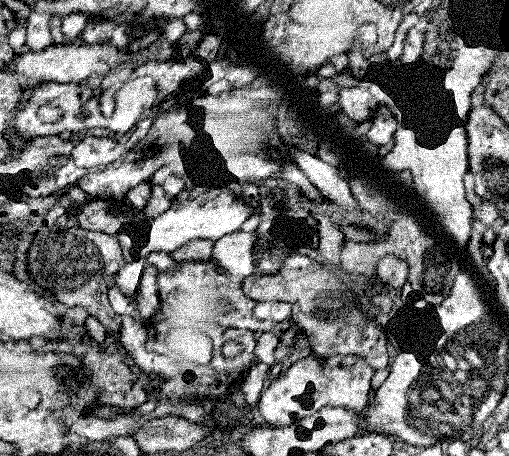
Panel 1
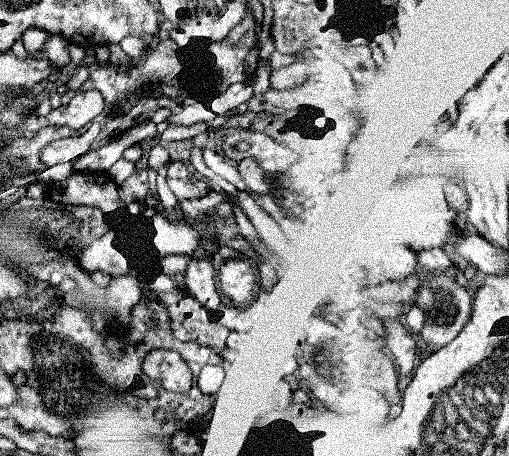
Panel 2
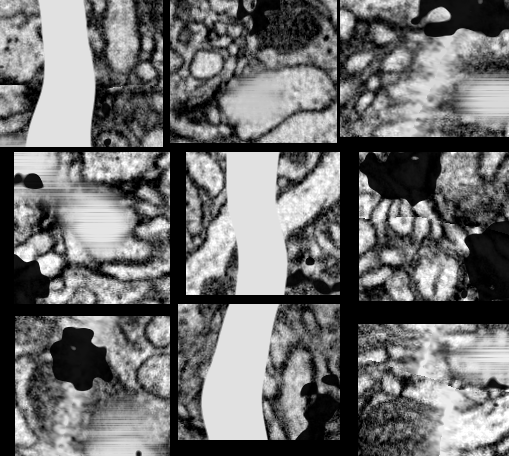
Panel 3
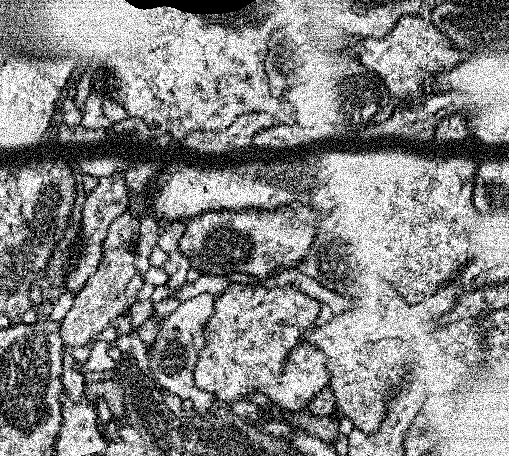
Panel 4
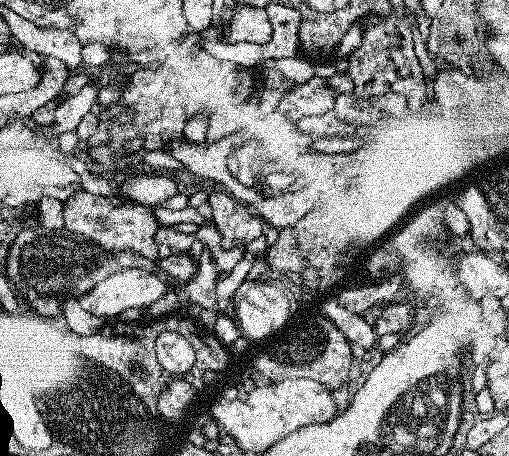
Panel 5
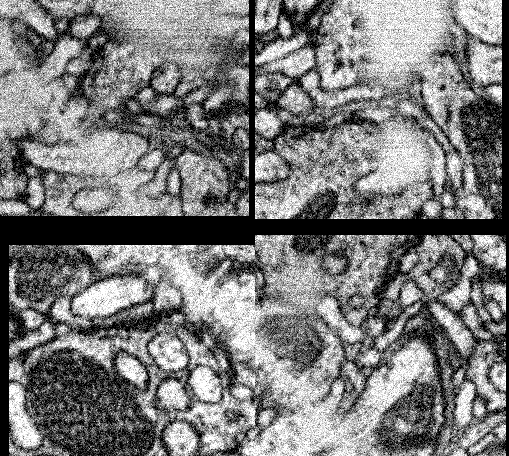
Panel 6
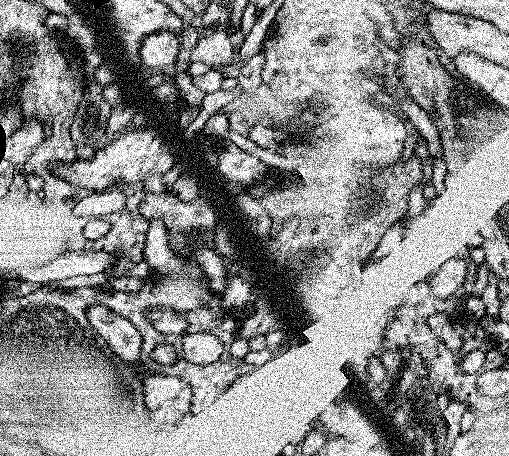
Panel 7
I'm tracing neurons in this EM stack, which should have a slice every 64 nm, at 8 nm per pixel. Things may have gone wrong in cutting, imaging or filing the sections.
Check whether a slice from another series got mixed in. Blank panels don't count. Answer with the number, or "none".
4

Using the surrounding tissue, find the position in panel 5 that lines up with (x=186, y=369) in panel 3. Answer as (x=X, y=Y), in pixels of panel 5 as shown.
(x=405, y=107)

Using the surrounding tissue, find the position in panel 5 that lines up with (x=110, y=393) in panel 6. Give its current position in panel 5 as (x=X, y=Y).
(x=118, y=393)

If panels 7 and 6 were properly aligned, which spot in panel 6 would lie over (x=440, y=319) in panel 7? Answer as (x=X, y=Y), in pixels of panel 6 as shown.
(x=444, y=311)

